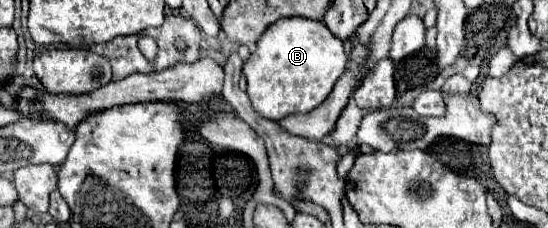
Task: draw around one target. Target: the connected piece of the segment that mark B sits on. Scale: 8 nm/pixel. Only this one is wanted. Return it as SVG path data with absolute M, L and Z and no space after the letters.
M285 17L269 25L257 41L257 49L243 65L247 95L261 117L279 121L291 113L307 113L321 105L343 75L347 53L343 43L329 33L323 21Z

